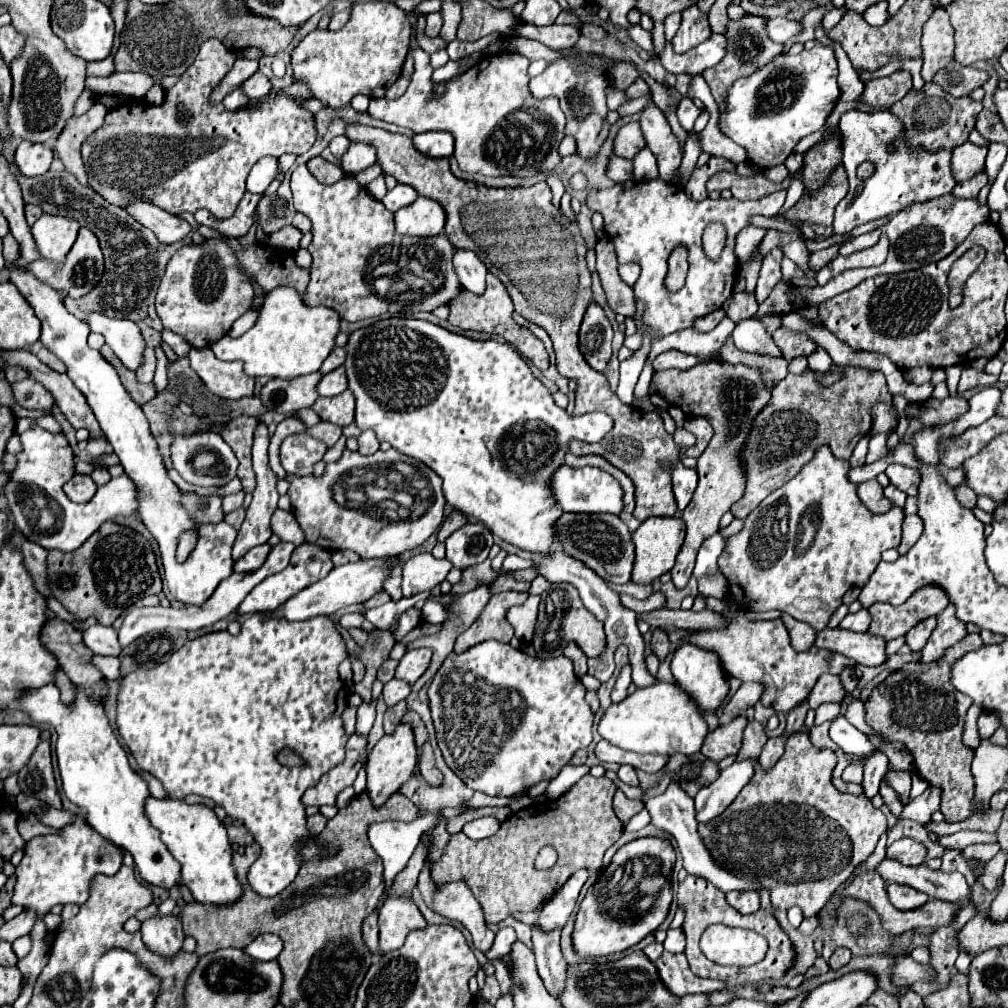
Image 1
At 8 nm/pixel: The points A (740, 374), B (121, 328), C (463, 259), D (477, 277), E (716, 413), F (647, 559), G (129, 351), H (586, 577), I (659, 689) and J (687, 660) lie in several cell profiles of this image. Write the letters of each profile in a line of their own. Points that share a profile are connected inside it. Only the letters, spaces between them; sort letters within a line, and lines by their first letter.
A E
B G
C D
F
H
I
J

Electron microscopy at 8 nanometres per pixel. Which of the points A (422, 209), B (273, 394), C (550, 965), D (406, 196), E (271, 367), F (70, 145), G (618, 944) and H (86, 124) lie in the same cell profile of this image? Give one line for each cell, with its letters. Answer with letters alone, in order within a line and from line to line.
A
B
C
D
E
F H
G

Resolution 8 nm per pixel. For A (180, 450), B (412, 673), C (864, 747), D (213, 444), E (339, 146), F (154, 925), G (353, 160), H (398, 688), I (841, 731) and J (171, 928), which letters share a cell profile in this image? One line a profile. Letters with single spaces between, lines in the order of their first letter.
A D
B
C I
E
F J
G
H

